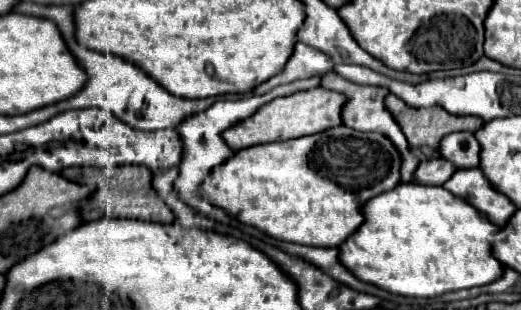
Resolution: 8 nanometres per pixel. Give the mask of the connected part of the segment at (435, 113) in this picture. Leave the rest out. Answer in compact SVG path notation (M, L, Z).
M389 94L385 98L385 108L389 108L389 112L393 114L393 118L401 126L401 130L403 130L407 142L409 142L409 150L415 152L419 160L427 160L427 158L437 156L437 146L439 146L439 142L441 142L443 136L447 136L451 132L475 132L483 124L483 120L479 116L453 116L453 114L445 112L439 106L437 108L429 108L429 110L409 108L403 100L399 100L393 94Z

